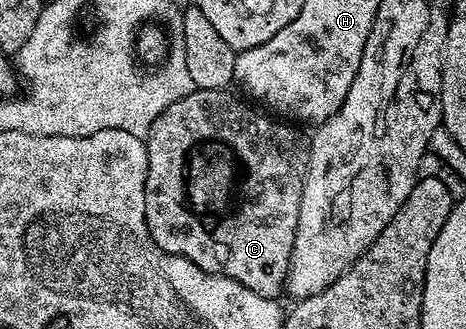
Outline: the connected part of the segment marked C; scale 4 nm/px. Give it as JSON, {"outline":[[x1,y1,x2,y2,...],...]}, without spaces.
{"outline":[[195,89,188,96,176,100,176,104,168,104,160,116,156,116,150,130,145,134,144,141,148,152,148,172,146,173,146,187,144,188,144,216,148,224,148,232,152,240,164,252,184,256,192,260,204,272,219,274,228,280,236,280,244,284,252,292,265,298,277,299,278,293,283,293,286,284,286,273,290,271,290,257,296,240,296,224,300,212,300,196,306,179,306,169,310,163,310,147,307,139,302,139,302,134,290,124,283,124,265,113,257,114,253,105,245,106,236,95,230,94,229,89,200,90]]}

